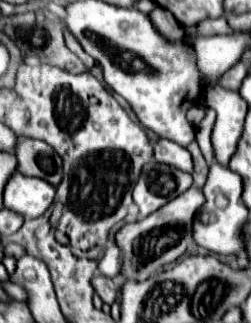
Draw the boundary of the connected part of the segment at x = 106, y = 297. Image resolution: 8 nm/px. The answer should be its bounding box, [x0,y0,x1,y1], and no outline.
[92,276,120,304]

